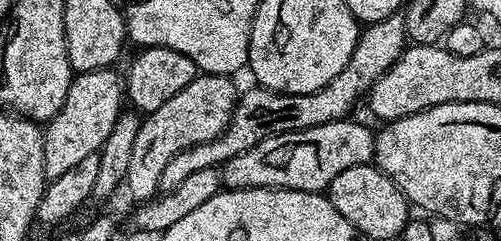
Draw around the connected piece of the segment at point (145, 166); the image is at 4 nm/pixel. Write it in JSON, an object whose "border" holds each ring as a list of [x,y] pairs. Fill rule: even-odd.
{"border":[[[200,73],[187,87],[172,95],[159,110],[147,114],[141,120],[124,180],[125,188],[128,187],[135,202],[149,201],[159,192],[161,172],[173,155],[208,142],[226,129],[238,98],[233,81],[227,74]]]}

